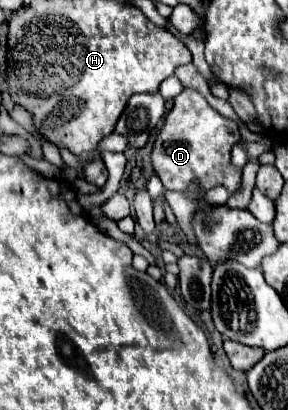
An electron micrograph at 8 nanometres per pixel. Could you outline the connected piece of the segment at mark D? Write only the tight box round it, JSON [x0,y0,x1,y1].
[154,87,242,195]

